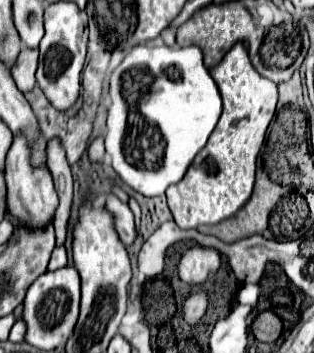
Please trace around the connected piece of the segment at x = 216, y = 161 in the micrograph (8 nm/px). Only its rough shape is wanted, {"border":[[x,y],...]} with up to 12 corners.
{"border":[[236,43],[210,71],[222,117],[166,191],[180,229],[248,203],[278,85]]}

